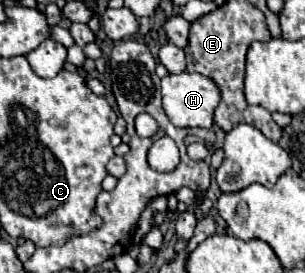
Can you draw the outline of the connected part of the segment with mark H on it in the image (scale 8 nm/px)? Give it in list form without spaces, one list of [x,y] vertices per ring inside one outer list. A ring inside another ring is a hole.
[[[180,72],[180,74],[168,74],[162,78],[162,104],[164,112],[170,118],[174,126],[180,128],[212,128],[214,124],[214,108],[220,102],[220,92],[218,86],[202,76],[202,74],[190,74],[190,72]]]

